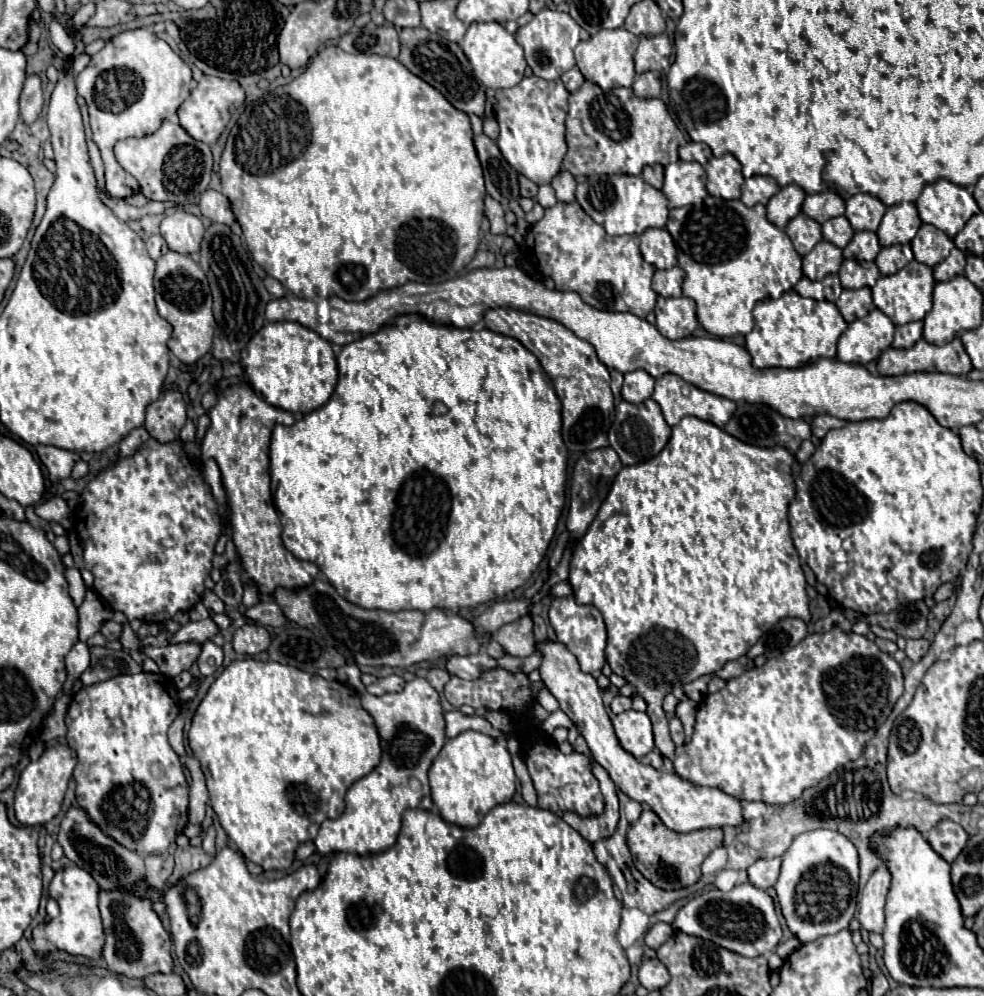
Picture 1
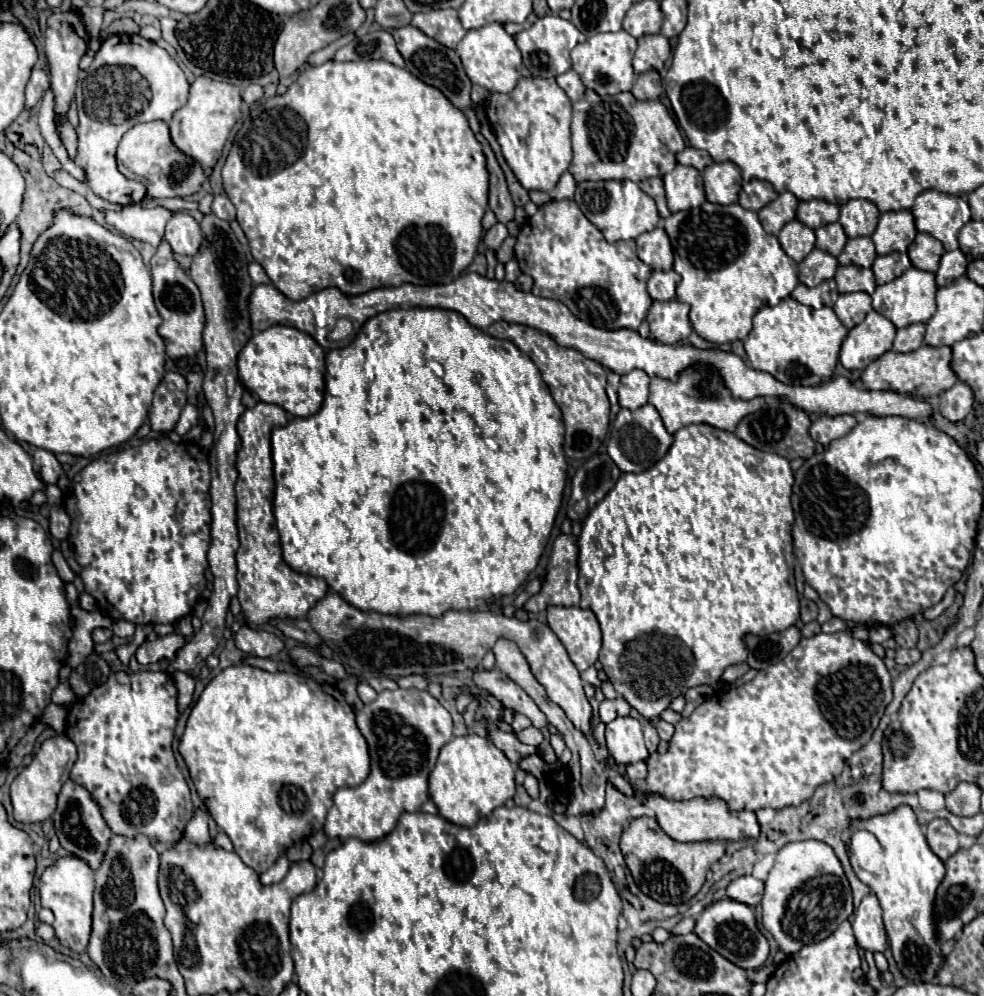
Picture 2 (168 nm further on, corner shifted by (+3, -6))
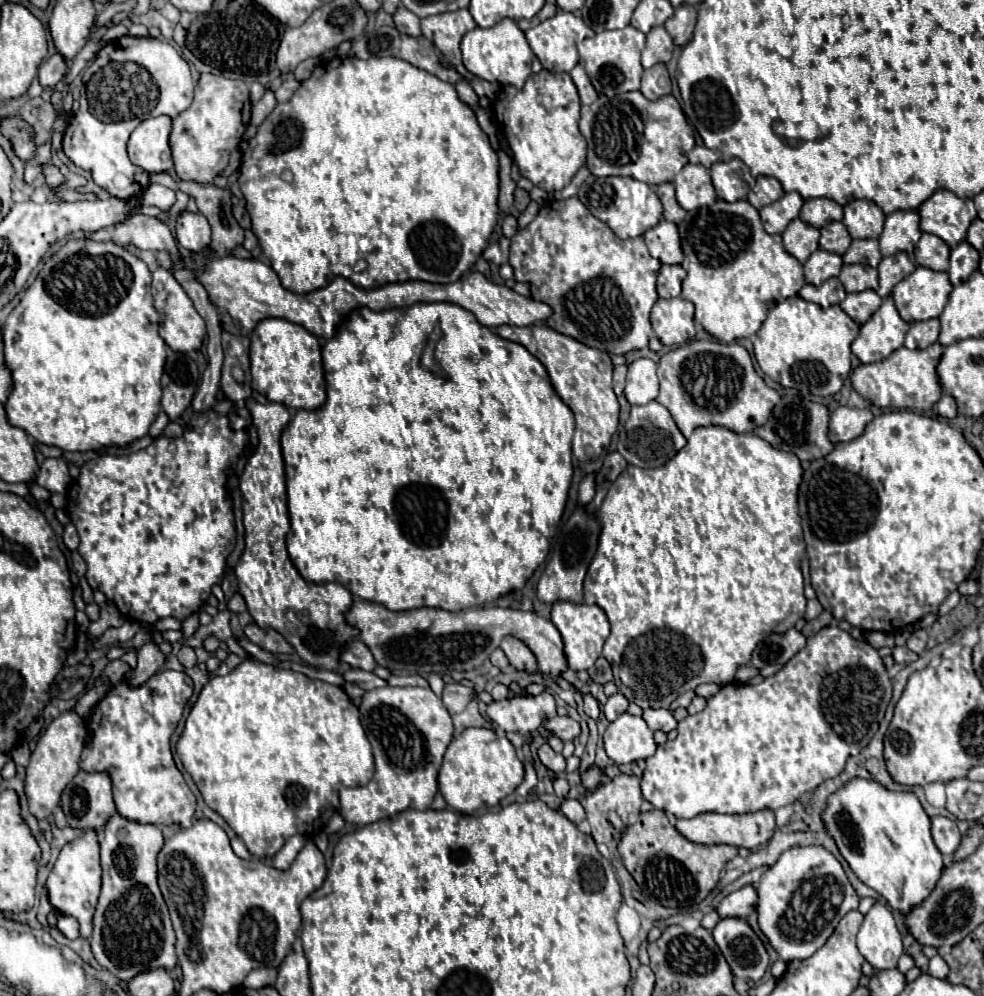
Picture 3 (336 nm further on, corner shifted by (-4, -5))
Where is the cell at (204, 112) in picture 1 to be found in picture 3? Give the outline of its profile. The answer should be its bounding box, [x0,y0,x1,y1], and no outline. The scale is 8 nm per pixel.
[169,74,251,186]

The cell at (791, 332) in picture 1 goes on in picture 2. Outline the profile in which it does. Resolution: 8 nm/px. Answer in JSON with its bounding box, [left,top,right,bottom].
[744,297,848,387]

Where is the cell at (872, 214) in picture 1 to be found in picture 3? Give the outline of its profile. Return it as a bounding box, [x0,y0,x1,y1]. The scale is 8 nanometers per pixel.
[843,200,885,238]

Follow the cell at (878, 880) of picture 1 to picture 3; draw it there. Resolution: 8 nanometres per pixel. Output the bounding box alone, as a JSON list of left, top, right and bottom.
[857,902,903,970]

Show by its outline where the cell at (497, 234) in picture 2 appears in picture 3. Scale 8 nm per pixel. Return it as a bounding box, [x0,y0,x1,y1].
[483,236,509,264]

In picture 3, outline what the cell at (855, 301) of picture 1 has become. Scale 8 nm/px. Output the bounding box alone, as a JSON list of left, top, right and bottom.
[839,290,881,324]

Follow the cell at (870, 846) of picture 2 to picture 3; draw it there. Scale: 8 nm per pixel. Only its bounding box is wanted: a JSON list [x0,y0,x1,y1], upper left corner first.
[823,778,943,914]

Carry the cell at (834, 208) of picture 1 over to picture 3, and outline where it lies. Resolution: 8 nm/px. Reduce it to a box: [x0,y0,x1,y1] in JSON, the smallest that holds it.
[799,198,843,228]

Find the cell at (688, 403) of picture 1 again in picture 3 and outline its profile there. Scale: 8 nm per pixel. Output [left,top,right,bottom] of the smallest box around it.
[657,340,781,438]

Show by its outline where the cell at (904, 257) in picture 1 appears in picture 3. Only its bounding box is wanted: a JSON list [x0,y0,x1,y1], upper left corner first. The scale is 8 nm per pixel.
[877,252,915,298]

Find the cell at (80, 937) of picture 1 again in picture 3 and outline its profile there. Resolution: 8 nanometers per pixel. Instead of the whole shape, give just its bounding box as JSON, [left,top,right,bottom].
[47,830,101,938]

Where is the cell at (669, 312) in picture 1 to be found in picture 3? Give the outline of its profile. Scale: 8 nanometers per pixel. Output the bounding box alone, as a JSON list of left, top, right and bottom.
[651,298,695,346]

